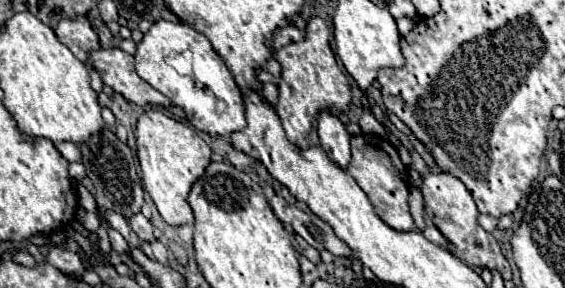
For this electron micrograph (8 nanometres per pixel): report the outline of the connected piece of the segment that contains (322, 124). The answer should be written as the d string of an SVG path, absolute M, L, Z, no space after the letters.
M323 110L319 114L319 144L321 148L329 154L329 158L339 164L341 168L347 168L349 160L351 160L351 152L349 152L349 132L345 128L345 124L331 114L329 110Z

